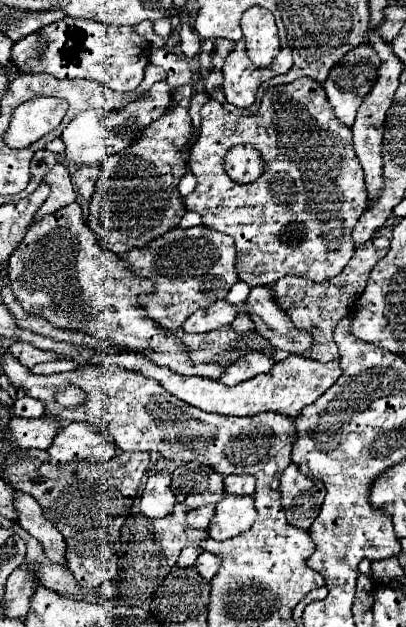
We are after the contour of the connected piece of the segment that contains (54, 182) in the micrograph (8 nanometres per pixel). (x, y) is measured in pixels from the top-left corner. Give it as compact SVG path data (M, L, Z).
M55 164L43 178L43 182L49 186L51 194L45 200L45 204L41 206L41 210L35 214L33 222L39 222L43 216L53 214L57 210L61 210L63 206L69 206L71 202L77 200L77 194L71 186L71 178L69 178L69 168L65 164Z

